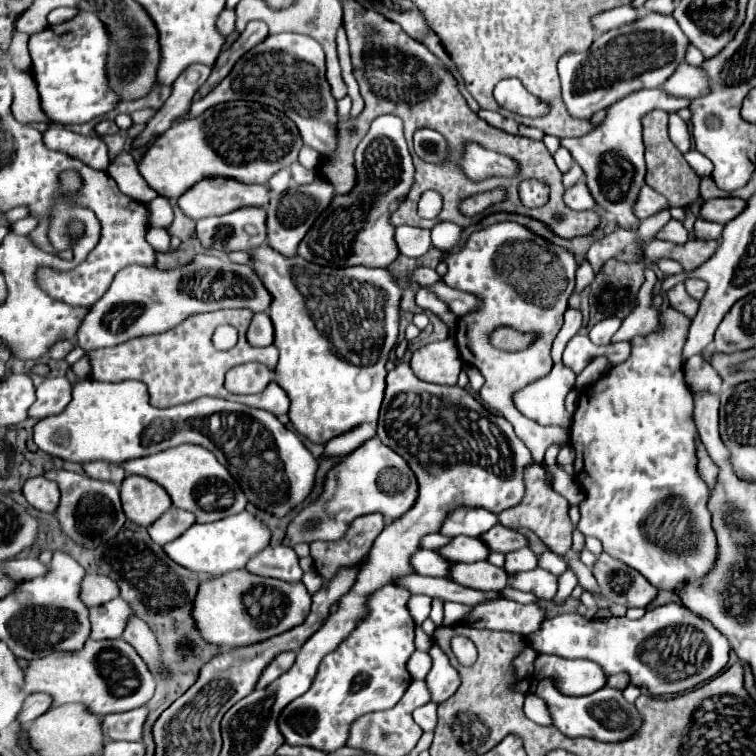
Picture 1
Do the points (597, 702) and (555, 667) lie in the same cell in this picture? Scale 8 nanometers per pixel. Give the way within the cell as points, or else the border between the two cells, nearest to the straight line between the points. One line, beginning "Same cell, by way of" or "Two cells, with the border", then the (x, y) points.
Two cells, with the border (537, 680), (552, 678), (554, 683), (556, 683), (556, 689), (562, 695), (570, 697), (591, 695), (602, 689), (602, 687), (607, 686)

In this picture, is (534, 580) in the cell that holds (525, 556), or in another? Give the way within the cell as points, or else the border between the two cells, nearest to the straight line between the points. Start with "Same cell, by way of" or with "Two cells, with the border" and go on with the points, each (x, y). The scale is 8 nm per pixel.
Two cells, with the border (509, 576), (516, 574), (517, 572), (531, 571), (532, 569), (538, 568)

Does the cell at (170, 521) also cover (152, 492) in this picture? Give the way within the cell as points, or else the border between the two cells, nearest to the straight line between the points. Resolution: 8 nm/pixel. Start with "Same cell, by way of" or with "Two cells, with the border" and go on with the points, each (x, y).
Two cells, with the border (147, 528), (150, 527), (150, 525), (153, 525), (166, 511), (169, 511), (173, 506)

